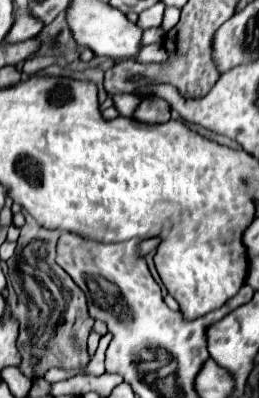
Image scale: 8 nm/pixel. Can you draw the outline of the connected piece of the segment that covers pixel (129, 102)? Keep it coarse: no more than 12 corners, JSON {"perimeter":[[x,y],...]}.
{"perimeter":[[131,94],[110,96],[120,115],[129,117],[141,102]]}

